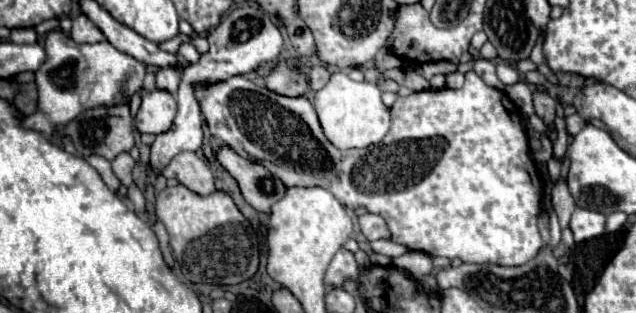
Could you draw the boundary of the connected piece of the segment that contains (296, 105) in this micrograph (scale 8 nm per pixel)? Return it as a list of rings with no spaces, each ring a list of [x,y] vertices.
[[[474,71],[466,73],[466,83],[462,89],[442,89],[442,91],[418,91],[412,93],[408,97],[398,97],[396,103],[392,105],[392,127],[388,131],[388,135],[382,139],[382,143],[378,145],[370,145],[366,149],[336,149],[322,133],[322,127],[318,123],[314,105],[310,103],[308,97],[282,97],[276,95],[272,91],[268,91],[262,85],[252,83],[246,77],[230,77],[228,81],[216,81],[216,83],[206,83],[206,85],[196,85],[196,99],[200,101],[200,109],[204,113],[204,119],[208,123],[210,133],[224,145],[230,145],[238,155],[242,157],[250,157],[258,163],[262,163],[274,177],[278,177],[286,187],[292,185],[302,185],[302,187],[310,187],[310,185],[318,185],[328,189],[342,205],[346,207],[366,207],[370,213],[376,213],[380,217],[384,217],[388,231],[390,231],[390,241],[392,243],[400,243],[412,251],[424,251],[432,257],[460,257],[464,263],[494,263],[494,265],[506,265],[506,267],[514,267],[514,265],[522,265],[526,261],[530,261],[540,249],[542,249],[542,239],[536,227],[538,221],[538,213],[540,213],[540,191],[542,191],[542,183],[534,165],[534,159],[530,157],[530,145],[528,145],[528,137],[524,133],[524,129],[520,131],[520,115],[516,111],[516,105],[506,97],[506,93],[488,87]]]

